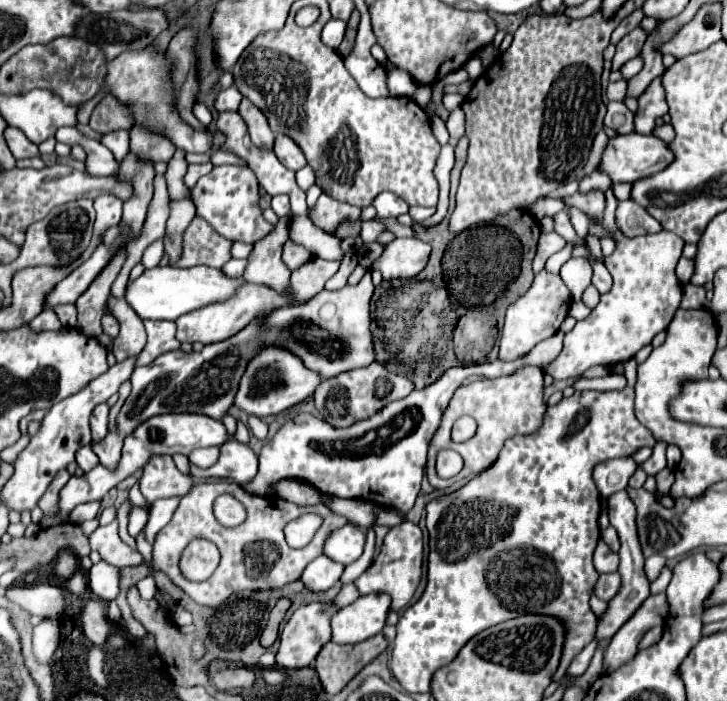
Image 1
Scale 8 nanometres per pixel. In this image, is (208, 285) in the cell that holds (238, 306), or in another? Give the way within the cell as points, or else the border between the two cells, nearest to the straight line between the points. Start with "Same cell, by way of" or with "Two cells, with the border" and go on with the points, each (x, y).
Two cells, with the border (206, 308), (207, 305), (220, 304), (222, 302), (230, 301), (235, 296), (235, 293), (238, 293), (238, 290), (240, 288), (243, 288), (243, 286)

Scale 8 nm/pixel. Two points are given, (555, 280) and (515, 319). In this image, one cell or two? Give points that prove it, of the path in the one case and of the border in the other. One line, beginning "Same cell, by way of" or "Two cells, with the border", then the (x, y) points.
Same cell, by way of (555, 282)

